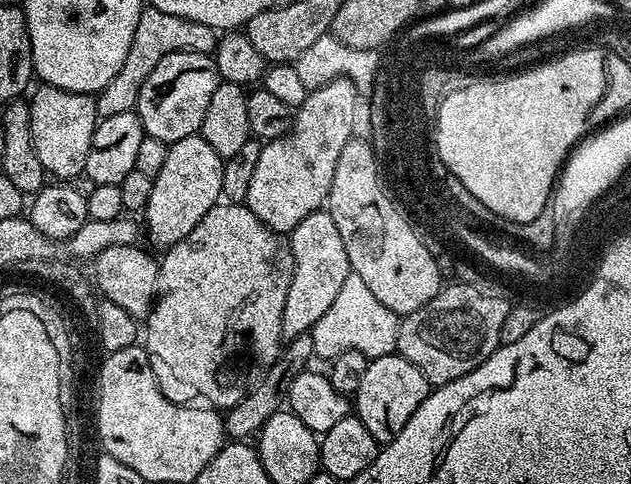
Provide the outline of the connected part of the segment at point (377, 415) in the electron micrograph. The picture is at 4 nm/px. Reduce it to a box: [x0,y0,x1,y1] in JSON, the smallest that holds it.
[352,351,431,443]

